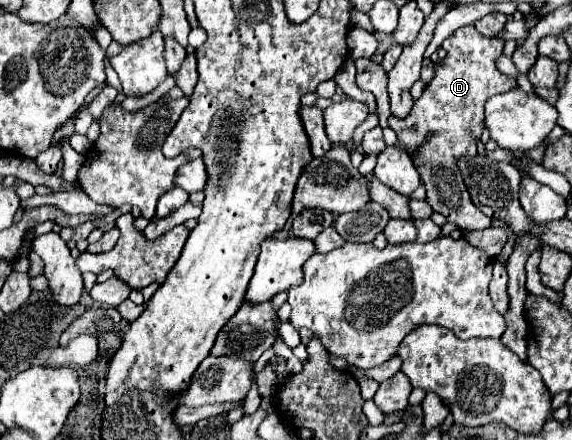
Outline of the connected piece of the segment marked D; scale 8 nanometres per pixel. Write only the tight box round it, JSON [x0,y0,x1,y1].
[389,25,517,231]

